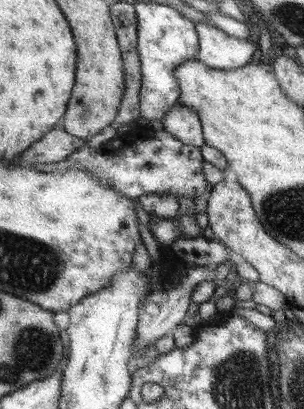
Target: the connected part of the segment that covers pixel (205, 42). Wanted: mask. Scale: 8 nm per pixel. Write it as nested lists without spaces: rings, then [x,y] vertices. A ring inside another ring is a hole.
[[[204,22],[196,24],[196,30],[199,31],[199,54],[197,59],[216,70],[242,68],[242,66],[250,64],[252,54],[258,50],[258,44],[254,44],[253,41],[243,41],[239,38],[228,36],[226,32],[218,27],[210,26]]]

